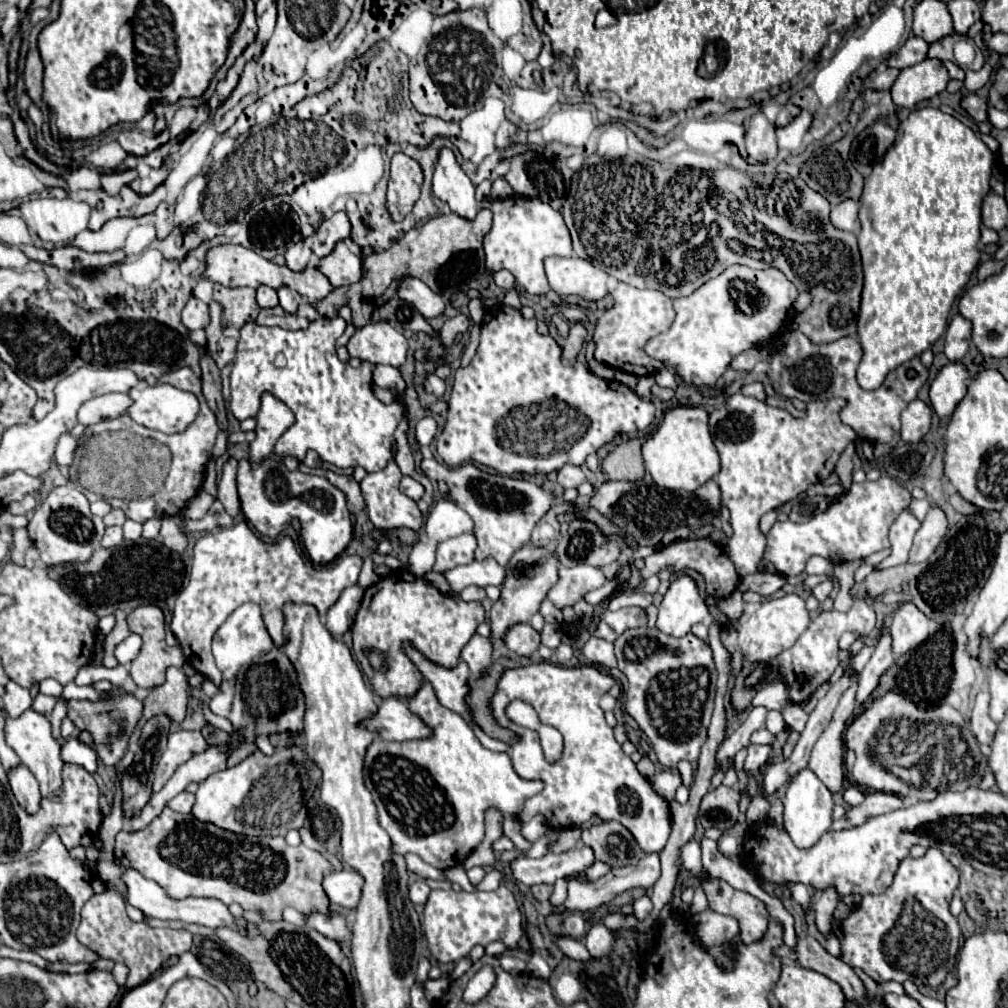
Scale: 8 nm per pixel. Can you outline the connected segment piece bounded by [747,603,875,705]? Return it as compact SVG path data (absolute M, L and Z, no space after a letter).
M853 603L853 607L847 613L839 613L839 611L819 613L791 649L779 653L775 659L771 659L771 663L757 665L757 669L747 677L747 687L757 687L765 679L769 667L779 667L783 681L787 683L787 689L789 689L789 701L797 703L797 705L809 701L809 697L815 693L815 689L819 685L823 685L825 681L829 681L829 677L837 669L839 637L845 631L853 631L857 635L871 635L875 631L875 611L867 603Z

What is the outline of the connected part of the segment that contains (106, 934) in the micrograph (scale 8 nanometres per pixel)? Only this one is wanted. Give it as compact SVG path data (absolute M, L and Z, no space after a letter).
M105 889L99 895L93 895L83 911L81 911L81 925L77 929L77 939L95 951L101 959L111 959L117 963L123 963L129 967L127 975L127 989L133 989L141 983L145 983L163 961L167 961L171 955L181 955L191 949L193 935L189 931L177 931L177 929L157 929L149 927L147 923L135 923L125 913L125 901L119 891Z

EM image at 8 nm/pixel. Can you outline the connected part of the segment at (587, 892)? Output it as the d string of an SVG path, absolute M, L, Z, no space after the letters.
M647 853L637 865L627 865L627 867L619 867L619 869L611 869L607 875L603 875L599 881L595 883L581 883L579 879L571 877L569 879L569 897L563 903L563 907L567 911L589 911L595 909L603 903L609 903L611 899L615 899L619 893L627 891L627 889L635 889L635 887L643 887L643 889L651 889L655 885L655 881L661 875L661 865L659 865L659 853Z

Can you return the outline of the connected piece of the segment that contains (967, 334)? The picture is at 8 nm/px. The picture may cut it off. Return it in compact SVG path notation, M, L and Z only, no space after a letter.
M955 315L945 333L945 355L949 361L961 361L971 341L971 323L961 315Z

